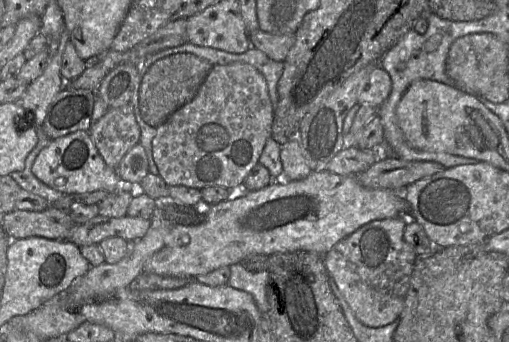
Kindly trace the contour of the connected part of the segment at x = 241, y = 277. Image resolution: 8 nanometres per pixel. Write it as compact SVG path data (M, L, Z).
M236 263L230 266L230 277L227 285L251 294L259 311L266 316L269 310L267 298L268 278L268 270L251 272L240 263Z

